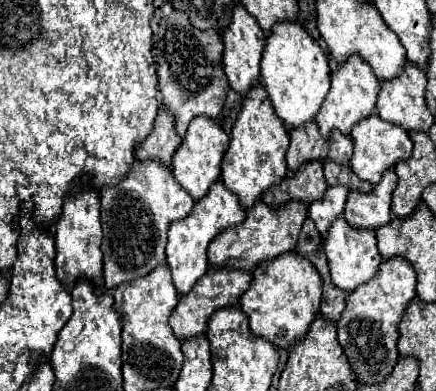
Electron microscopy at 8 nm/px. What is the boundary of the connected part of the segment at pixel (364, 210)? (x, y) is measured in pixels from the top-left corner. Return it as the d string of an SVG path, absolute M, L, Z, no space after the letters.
M390 168L390 172L384 172L378 186L374 184L368 194L350 190L346 200L344 218L354 228L378 228L380 224L388 224L392 220L390 210L390 196L396 188L396 172Z

